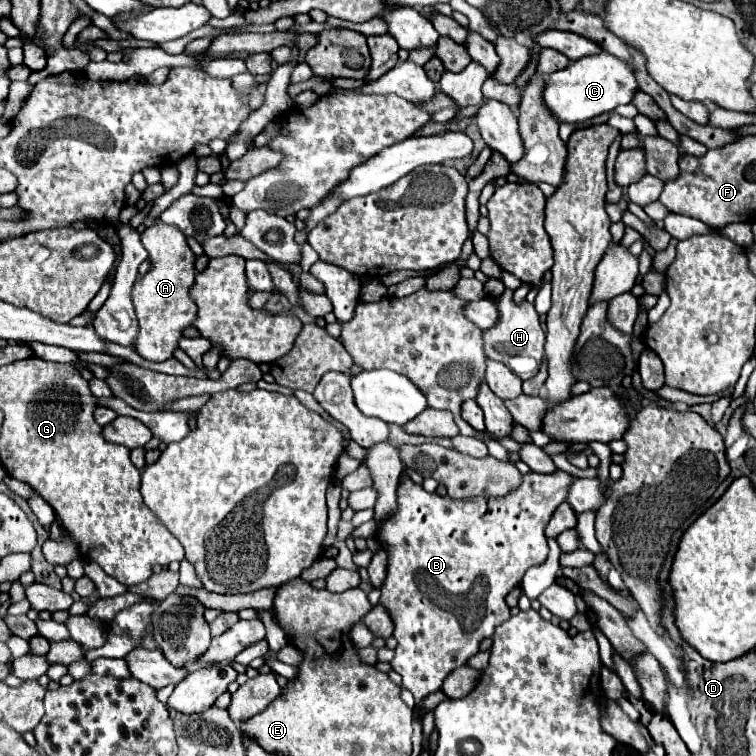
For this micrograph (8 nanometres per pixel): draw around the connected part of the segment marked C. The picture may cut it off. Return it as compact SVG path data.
M602 51L570 61L566 69L552 73L544 87L544 101L560 121L578 123L614 111L618 105L630 103L636 91L638 91L638 81L632 73L632 67L626 61L620 61L618 57Z

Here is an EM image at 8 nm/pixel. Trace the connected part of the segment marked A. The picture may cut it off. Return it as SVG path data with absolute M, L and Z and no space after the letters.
M160 219L154 221L142 233L142 245L150 253L152 269L138 277L132 289L132 301L136 307L136 317L140 321L140 331L136 339L136 353L148 361L166 361L172 357L182 337L182 329L192 325L196 319L196 305L190 299L190 287L196 275L194 253L190 251L184 233L172 225L164 225Z

